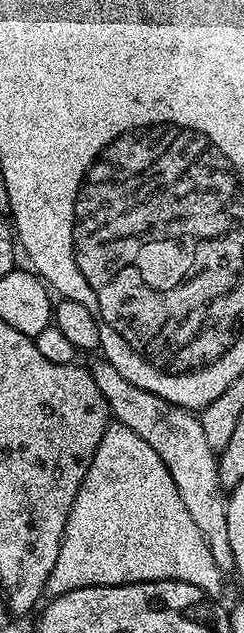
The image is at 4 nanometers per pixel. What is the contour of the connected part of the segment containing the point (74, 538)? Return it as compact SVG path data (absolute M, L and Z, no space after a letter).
M119 423L107 425L92 467L88 467L88 475L84 475L84 483L80 483L80 491L68 515L66 530L62 532L60 555L56 567L52 567L46 593L57 595L80 587L127 585L137 581L179 581L218 599L221 598L222 580L223 571L212 559L204 535L188 515L177 485L160 455L128 427Z

